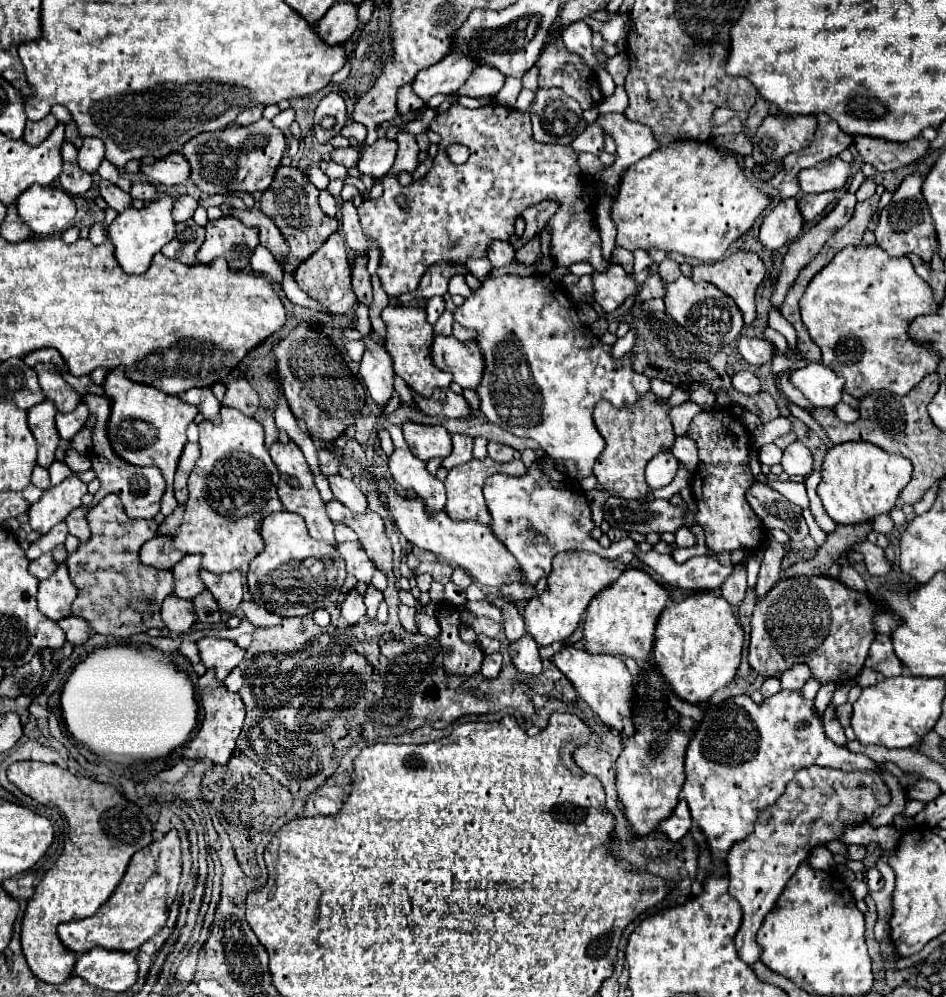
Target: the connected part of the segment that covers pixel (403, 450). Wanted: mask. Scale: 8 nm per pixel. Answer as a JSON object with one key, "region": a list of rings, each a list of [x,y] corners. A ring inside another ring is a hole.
{"region":[[[390,426],[388,432],[394,442],[394,452],[388,456],[388,470],[394,484],[404,490],[412,490],[416,498],[424,502],[426,510],[442,510],[446,504],[444,484],[426,470],[424,460],[414,458],[398,426]]]}

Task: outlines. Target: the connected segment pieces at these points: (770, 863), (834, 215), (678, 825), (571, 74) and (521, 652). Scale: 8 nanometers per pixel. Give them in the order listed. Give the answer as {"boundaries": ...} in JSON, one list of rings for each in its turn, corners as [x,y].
{"boundaries":[[[[810,766],[800,770],[786,786],[786,792],[754,824],[752,834],[736,842],[726,858],[730,896],[742,906],[744,918],[736,934],[740,958],[750,966],[758,960],[756,932],[776,902],[796,868],[810,856],[812,848],[832,840],[842,840],[846,824],[866,822],[878,806],[890,804],[890,790],[878,772],[842,772],[836,768]]],[[[846,192],[840,198],[840,202],[834,206],[832,212],[828,212],[824,218],[820,218],[820,222],[814,228],[810,228],[806,234],[802,234],[798,240],[794,240],[788,246],[788,252],[784,256],[784,262],[782,262],[774,292],[770,296],[770,304],[776,310],[780,310],[788,290],[794,286],[794,282],[796,282],[798,274],[802,272],[802,268],[806,264],[810,264],[810,260],[822,250],[826,240],[850,220],[850,216],[854,212],[854,204],[856,204],[856,196]]],[[[680,800],[680,802],[676,804],[676,808],[672,810],[672,814],[670,814],[666,820],[660,822],[658,830],[662,830],[662,832],[672,840],[672,842],[678,842],[684,834],[688,834],[690,826],[692,826],[690,810],[688,810],[686,802]]],[[[562,40],[554,42],[554,46],[550,46],[550,50],[546,50],[546,54],[540,54],[540,60],[536,62],[536,66],[540,70],[540,76],[538,76],[540,88],[562,88],[568,96],[576,98],[584,110],[600,104],[602,94],[600,94],[600,84],[598,84],[596,72],[578,54],[568,52],[566,46],[562,44]]],[[[524,634],[520,640],[510,642],[508,652],[510,652],[514,666],[520,672],[538,674],[542,670],[542,662],[538,656],[538,644],[534,642],[534,638],[530,638],[530,634]]]]}

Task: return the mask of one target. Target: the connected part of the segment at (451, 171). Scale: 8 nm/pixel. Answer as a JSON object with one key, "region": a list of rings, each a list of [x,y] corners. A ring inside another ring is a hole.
{"region":[[[454,104],[446,114],[436,114],[430,122],[430,130],[442,136],[438,144],[438,154],[432,170],[410,186],[398,184],[398,178],[384,178],[384,196],[378,200],[364,200],[358,208],[358,216],[364,228],[364,234],[378,242],[382,250],[382,262],[378,268],[380,282],[388,296],[402,296],[406,292],[414,292],[424,276],[426,268],[434,262],[458,262],[464,264],[466,258],[482,258],[492,240],[508,240],[514,234],[514,220],[522,214],[522,210],[542,202],[552,200],[558,204],[558,212],[552,222],[546,226],[550,231],[550,256],[558,266],[570,266],[576,262],[590,262],[596,272],[606,272],[610,268],[610,260],[602,256],[600,250],[600,234],[596,230],[594,218],[594,200],[598,190],[592,184],[584,182],[580,172],[578,154],[570,150],[570,146],[550,144],[540,146],[532,138],[530,116],[522,114],[514,108],[506,108],[500,104],[490,104],[478,110],[464,108],[462,104]],[[452,144],[464,144],[470,150],[470,158],[464,164],[454,164],[446,150]],[[404,196],[408,206],[400,206],[396,198]]]}

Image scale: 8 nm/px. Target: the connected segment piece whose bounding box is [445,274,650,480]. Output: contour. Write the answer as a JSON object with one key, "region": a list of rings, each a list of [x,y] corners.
{"region":[[[546,274],[490,276],[482,280],[480,288],[476,288],[462,306],[455,306],[449,300],[445,310],[452,312],[454,320],[462,326],[478,330],[476,340],[486,358],[486,374],[476,392],[482,400],[480,410],[484,416],[492,424],[498,424],[520,438],[536,440],[554,460],[574,460],[576,476],[578,480],[584,480],[592,474],[592,466],[604,450],[604,440],[592,420],[592,408],[600,400],[608,400],[618,408],[634,404],[650,390],[650,378],[632,370],[630,354],[620,360],[612,360],[610,346],[602,344],[590,328],[580,322],[576,306],[564,288],[546,278]]]}

